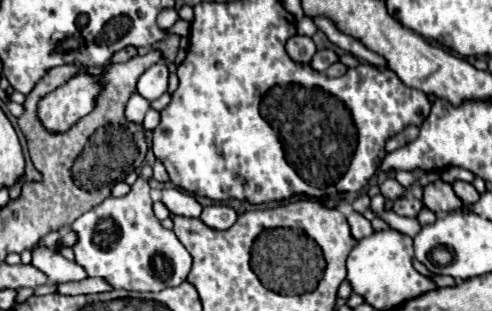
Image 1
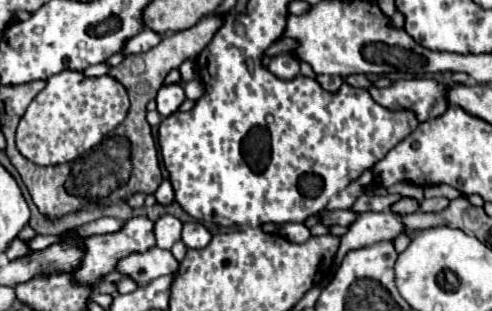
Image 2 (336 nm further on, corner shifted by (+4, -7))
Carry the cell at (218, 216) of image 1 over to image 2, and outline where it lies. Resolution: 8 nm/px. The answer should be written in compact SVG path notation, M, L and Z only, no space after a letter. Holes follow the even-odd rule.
M184 223L184 229L182 229L182 241L186 243L186 247L190 249L202 249L210 243L212 235L210 231L202 225L202 223Z

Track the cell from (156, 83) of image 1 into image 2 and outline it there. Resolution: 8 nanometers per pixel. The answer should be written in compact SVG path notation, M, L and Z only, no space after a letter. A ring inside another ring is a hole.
M162 85L158 95L156 95L156 103L158 103L158 113L162 117L172 115L174 111L178 111L178 107L184 101L184 89L182 85Z

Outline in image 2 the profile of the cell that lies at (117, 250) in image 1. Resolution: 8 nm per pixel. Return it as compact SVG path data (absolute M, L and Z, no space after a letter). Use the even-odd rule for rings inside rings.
M152 247L140 255L126 255L116 263L118 273L132 279L138 287L146 287L152 283L152 279L158 279L162 275L174 275L178 269L178 261L172 257L168 249Z

